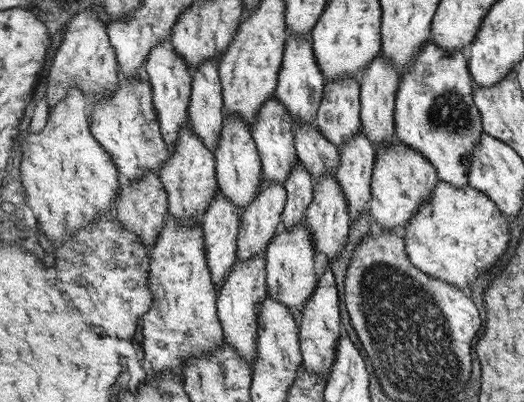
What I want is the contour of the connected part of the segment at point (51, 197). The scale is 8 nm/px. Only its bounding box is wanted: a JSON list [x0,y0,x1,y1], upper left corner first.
[21,86,117,244]

